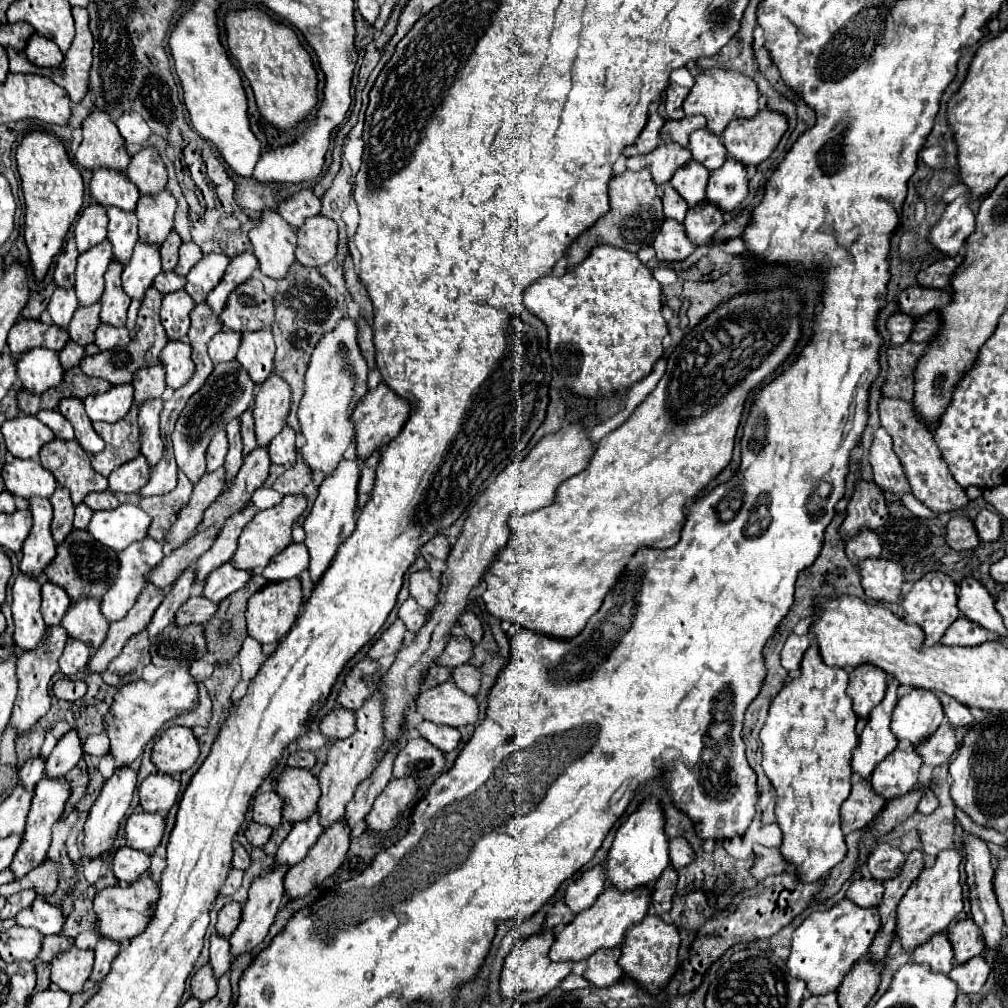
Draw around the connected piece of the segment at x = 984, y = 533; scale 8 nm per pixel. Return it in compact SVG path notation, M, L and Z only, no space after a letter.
M981 509L977 519L975 519L975 529L981 541L997 541L1001 535L1001 517L995 511L989 509Z

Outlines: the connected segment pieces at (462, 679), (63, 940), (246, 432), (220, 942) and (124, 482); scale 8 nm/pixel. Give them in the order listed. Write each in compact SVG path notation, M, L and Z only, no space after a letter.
M465 663L465 665L453 667L451 669L451 677L457 683L457 687L461 691L465 691L467 695L475 695L479 691L479 685L481 685L479 683L479 671L473 665Z
M61 933L57 935L49 935L43 939L43 945L41 945L41 955L39 959L43 963L51 963L53 957L57 957L61 951L67 951L73 947L73 939L71 937L65 937Z
M249 407L241 415L241 439L243 439L243 455L249 455L257 445L255 445L255 433L253 433L253 409Z
M217 933L211 935L211 967L215 977L225 975L231 969L231 953L229 953L229 939Z
M137 455L135 459L123 463L109 475L109 489L123 493L137 493L149 481L149 463L145 455Z

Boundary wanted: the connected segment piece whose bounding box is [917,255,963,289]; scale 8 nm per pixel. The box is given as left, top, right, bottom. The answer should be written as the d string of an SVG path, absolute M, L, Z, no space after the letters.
M955 255L955 257L947 257L945 261L937 261L929 265L925 271L919 271L917 283L925 289L933 289L933 287L947 289L951 275L961 265L961 261L963 261L963 255Z

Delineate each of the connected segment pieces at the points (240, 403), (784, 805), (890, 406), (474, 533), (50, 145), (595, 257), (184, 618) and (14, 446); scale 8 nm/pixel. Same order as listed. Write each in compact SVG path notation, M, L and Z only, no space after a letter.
M237 359L229 363L217 363L201 391L197 391L189 399L189 403L177 419L171 439L177 465L189 477L191 483L197 483L197 479L205 473L205 449L211 437L217 431L221 431L227 425L227 421L237 419L249 407L251 399L255 399L255 383L249 379L247 371L237 363Z
M811 645L801 663L801 677L785 685L779 695L771 701L769 717L761 729L763 743L763 771L777 791L777 825L783 831L781 855L795 867L801 883L815 883L831 873L831 869L847 855L845 837L841 831L839 807L851 791L851 755L857 747L857 715L853 701L845 693L849 675L841 667L829 667L821 663L819 647Z
M881 397L879 419L881 419L881 427L885 427L893 437L893 451L897 453L897 457L901 459L901 465L905 467L905 477L909 479L911 493L935 515L963 509L969 503L965 489L957 487L957 481L947 469L947 463L941 461L941 451L937 449L933 433L923 423L917 421L917 417L911 411L911 403L901 399Z
M571 423L567 429L555 431L545 435L527 457L521 461L511 463L507 469L503 469L497 479L479 495L477 503L473 505L465 525L463 533L459 535L457 543L453 545L449 559L447 559L447 571L441 575L441 591L439 591L439 605L429 613L427 623L415 633L415 643L409 647L403 647L389 671L385 673L385 745L379 751L379 757L391 747L389 739L397 739L403 719L409 711L411 697L419 695L419 685L423 683L423 673L429 665L433 665L435 657L441 655L441 649L445 647L445 637L451 633L451 627L457 623L459 615L465 611L469 593L473 587L483 579L485 569L491 565L495 555L501 547L509 543L511 531L509 531L509 517L513 511L517 513L529 513L541 507L547 507L555 499L557 487L581 473L591 457L593 457L593 443L581 423Z
M27 133L15 151L15 159L25 197L25 241L29 247L33 275L37 281L41 281L53 263L53 257L61 251L71 223L81 211L85 187L79 169L67 155L65 145L53 133Z
M597 245L581 261L567 267L565 275L545 275L525 291L525 305L543 319L549 331L549 353L565 389L577 395L597 397L611 393L615 387L631 387L645 379L655 361L663 355L663 339L669 333L661 315L661 285L637 255L613 245Z
M191 597L187 599L177 611L177 625L189 623L207 623L209 617L217 611L217 605L205 597Z
M17 415L1 425L1 433L5 437L7 451L11 451L19 459L37 459L41 447L49 443L55 435L49 427L45 427L35 415Z

